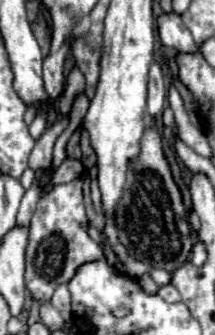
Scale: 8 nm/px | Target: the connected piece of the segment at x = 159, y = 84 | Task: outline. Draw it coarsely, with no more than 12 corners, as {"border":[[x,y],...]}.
{"border":[[159,62],[149,68],[147,112],[161,114],[165,74]]}

